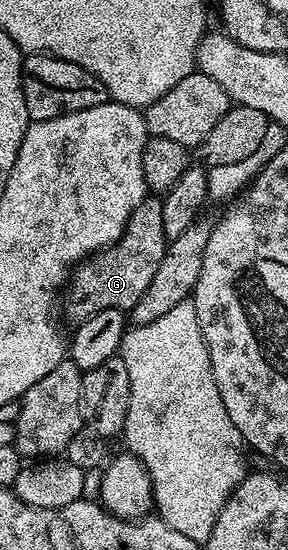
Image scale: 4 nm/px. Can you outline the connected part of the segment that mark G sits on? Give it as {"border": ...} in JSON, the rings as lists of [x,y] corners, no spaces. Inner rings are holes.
{"border":[[[146,196],[139,204],[139,208],[135,208],[135,212],[131,212],[129,223],[121,239],[108,246],[106,250],[98,250],[96,254],[86,258],[72,271],[67,282],[69,299],[66,302],[64,299],[63,314],[65,310],[66,316],[73,321],[73,324],[80,324],[95,312],[103,312],[104,310],[132,311],[133,306],[139,304],[139,296],[143,296],[143,292],[147,292],[147,288],[151,288],[151,280],[155,280],[155,271],[159,269],[159,264],[163,264],[166,245],[161,198]]]}

